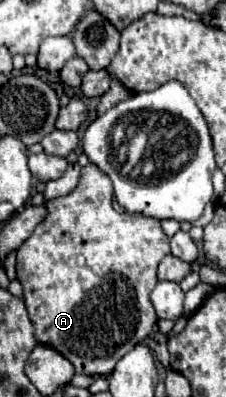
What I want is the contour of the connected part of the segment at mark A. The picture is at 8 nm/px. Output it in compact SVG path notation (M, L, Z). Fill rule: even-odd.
M91 162L81 168L75 190L67 196L47 200L45 208L47 216L17 250L17 280L23 286L23 300L35 326L35 340L63 354L75 366L75 374L109 376L115 364L135 344L143 342L157 324L149 294L157 284L157 264L169 254L169 238L155 218L115 212L113 184Z

